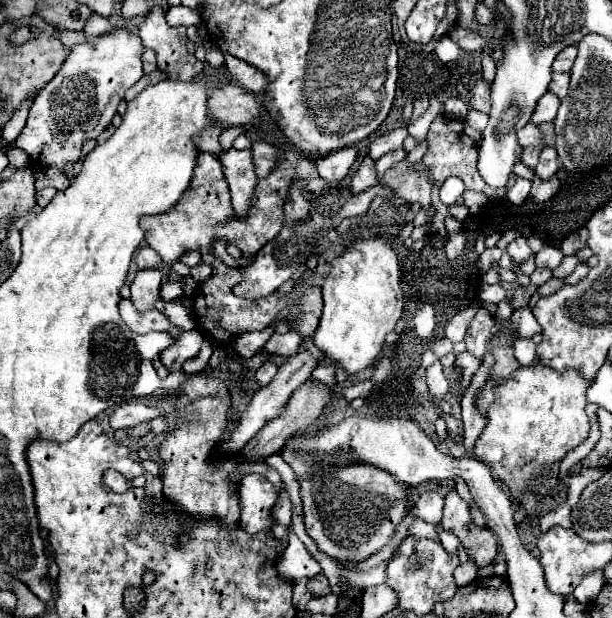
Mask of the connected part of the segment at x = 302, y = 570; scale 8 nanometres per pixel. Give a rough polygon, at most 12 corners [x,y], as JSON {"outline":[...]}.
{"outline":[[290,531],[278,571],[292,579],[312,579],[322,569]]}

